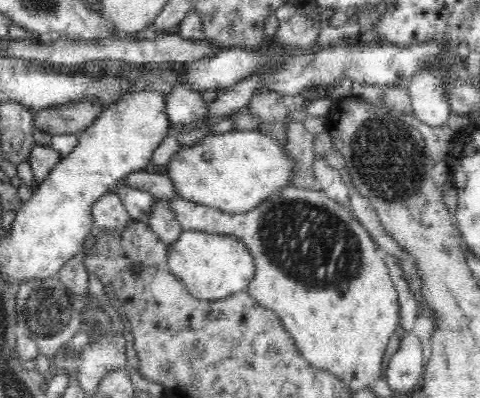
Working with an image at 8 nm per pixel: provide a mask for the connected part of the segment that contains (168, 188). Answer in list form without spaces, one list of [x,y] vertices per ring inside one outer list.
[[[142,169],[127,174],[122,181],[127,186],[153,194],[156,199],[170,199],[178,196],[174,183],[166,174],[152,173]]]

